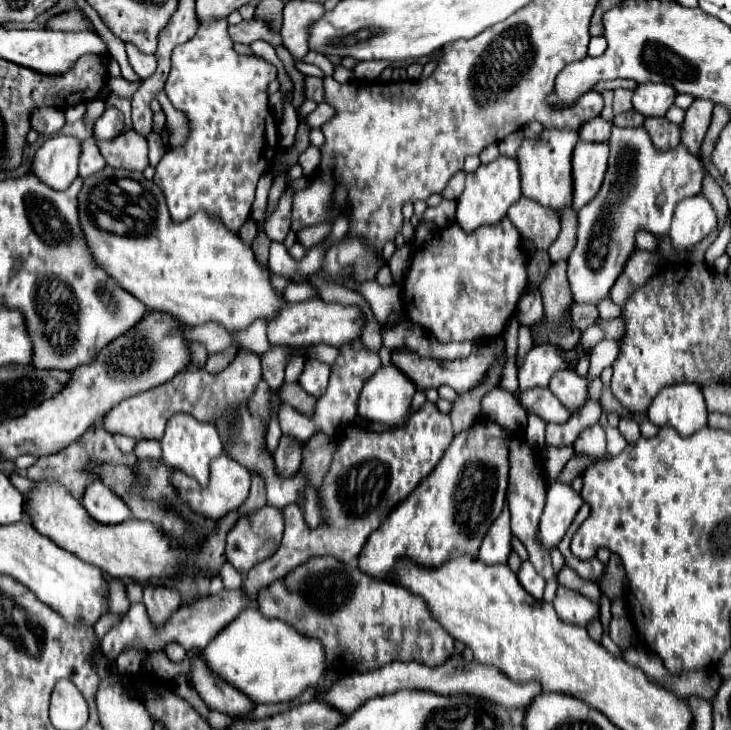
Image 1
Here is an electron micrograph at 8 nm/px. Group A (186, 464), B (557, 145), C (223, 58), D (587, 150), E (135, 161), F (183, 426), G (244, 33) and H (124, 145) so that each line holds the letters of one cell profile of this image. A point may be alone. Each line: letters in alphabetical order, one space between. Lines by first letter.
A F
B
C
D
E H
G

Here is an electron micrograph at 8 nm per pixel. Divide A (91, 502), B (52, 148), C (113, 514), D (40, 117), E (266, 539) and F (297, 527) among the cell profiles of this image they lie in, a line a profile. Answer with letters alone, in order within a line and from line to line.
A C
B
D
E
F

